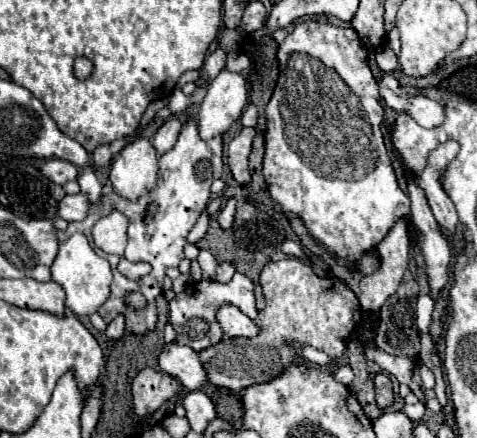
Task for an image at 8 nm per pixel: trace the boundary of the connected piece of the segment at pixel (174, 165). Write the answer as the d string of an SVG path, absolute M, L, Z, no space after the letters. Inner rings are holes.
M190 116L186 124L180 130L178 142L174 144L172 150L160 156L160 170L158 170L158 184L152 192L140 196L136 202L130 202L116 192L110 196L102 198L100 204L92 204L86 220L82 222L70 222L64 232L58 232L60 242L66 240L66 236L72 236L74 232L82 232L92 240L92 226L100 220L100 214L106 216L112 210L118 210L126 214L128 218L128 244L124 250L124 258L132 262L148 262L152 266L152 272L148 276L142 276L138 280L130 280L124 274L118 272L118 256L108 254L108 262L112 264L112 286L110 286L110 296L108 300L98 308L98 314L104 318L104 322L110 322L118 312L124 312L126 316L126 330L134 334L146 334L148 330L154 330L158 314L156 314L156 296L162 294L162 280L166 276L168 266L178 266L180 260L184 258L184 244L188 232L194 228L198 216L206 210L208 200L210 200L210 184L212 180L222 176L222 136L214 136L210 140L202 140L198 134L198 120L196 116ZM130 292L140 292L146 296L146 306L144 308L132 308L126 304L126 296Z

